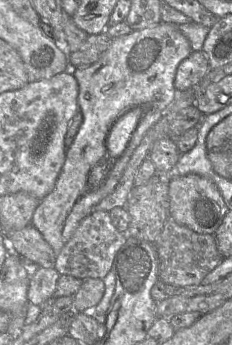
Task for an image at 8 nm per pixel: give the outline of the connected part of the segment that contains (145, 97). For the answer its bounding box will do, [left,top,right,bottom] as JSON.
[31,22,192,254]

